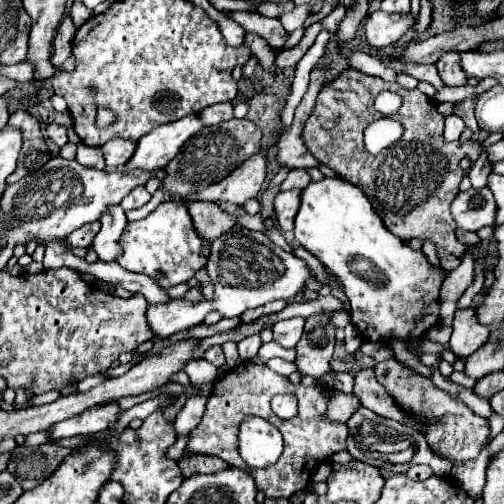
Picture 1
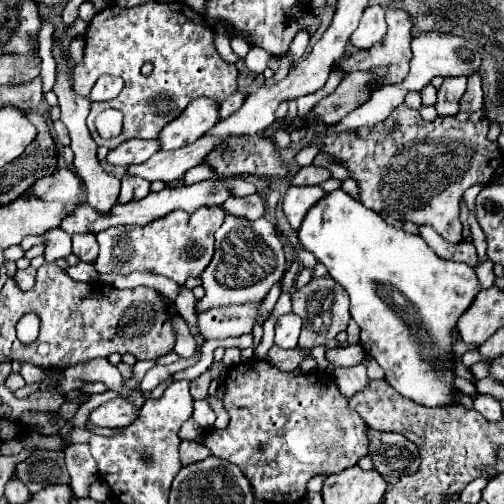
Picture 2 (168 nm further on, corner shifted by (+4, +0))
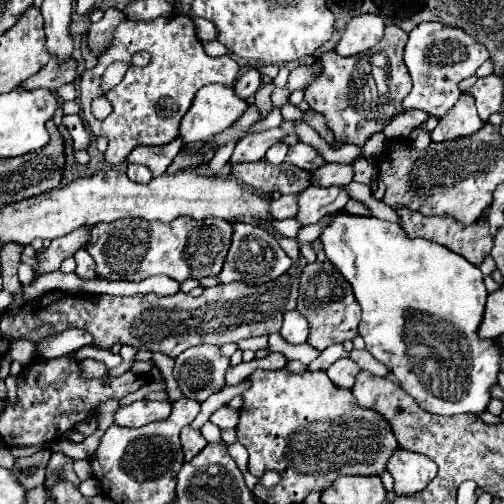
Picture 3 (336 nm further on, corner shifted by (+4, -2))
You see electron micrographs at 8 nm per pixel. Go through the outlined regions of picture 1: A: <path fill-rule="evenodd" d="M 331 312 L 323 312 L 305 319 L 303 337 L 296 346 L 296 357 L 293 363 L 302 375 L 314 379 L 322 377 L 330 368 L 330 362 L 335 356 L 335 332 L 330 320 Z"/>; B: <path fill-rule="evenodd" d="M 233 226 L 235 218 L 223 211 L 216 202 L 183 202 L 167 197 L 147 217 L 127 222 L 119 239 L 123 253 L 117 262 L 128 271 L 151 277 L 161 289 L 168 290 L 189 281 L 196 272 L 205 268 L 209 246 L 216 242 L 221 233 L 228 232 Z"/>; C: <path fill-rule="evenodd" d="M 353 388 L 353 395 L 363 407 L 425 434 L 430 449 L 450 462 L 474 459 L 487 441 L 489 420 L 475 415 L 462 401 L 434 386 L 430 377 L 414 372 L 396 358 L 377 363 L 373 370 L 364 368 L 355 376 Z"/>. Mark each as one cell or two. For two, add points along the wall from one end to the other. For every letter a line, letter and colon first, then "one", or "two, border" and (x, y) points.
A: one
B: two, border (185, 202), (196, 236), (204, 246), (208, 246)
C: two, border (373, 369), (376, 379), (405, 410), (421, 415), (428, 421), (425, 433)

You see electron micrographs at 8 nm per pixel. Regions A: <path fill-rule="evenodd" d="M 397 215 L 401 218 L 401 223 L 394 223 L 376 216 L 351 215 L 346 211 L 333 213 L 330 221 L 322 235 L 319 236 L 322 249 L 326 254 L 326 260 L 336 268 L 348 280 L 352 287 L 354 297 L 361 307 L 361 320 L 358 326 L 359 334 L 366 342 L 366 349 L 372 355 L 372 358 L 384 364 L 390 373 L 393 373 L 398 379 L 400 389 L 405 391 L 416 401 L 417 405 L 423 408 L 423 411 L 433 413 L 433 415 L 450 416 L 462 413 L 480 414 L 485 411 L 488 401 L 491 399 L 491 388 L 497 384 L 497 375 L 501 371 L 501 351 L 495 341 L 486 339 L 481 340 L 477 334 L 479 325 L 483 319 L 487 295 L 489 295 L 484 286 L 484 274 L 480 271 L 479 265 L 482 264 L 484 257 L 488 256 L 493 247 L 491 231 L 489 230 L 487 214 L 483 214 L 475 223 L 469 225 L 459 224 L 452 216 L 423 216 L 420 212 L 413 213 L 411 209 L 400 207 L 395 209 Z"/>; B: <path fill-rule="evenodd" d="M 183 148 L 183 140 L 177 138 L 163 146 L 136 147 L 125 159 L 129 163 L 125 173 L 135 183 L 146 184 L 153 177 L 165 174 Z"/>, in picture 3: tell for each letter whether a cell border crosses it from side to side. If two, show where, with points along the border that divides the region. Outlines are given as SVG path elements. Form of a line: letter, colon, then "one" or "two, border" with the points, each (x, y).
A: two, border (399, 223), (399, 226), (410, 236), (433, 240), (457, 254), (461, 254), (478, 267)
B: two, border (129, 164), (143, 164), (153, 176)

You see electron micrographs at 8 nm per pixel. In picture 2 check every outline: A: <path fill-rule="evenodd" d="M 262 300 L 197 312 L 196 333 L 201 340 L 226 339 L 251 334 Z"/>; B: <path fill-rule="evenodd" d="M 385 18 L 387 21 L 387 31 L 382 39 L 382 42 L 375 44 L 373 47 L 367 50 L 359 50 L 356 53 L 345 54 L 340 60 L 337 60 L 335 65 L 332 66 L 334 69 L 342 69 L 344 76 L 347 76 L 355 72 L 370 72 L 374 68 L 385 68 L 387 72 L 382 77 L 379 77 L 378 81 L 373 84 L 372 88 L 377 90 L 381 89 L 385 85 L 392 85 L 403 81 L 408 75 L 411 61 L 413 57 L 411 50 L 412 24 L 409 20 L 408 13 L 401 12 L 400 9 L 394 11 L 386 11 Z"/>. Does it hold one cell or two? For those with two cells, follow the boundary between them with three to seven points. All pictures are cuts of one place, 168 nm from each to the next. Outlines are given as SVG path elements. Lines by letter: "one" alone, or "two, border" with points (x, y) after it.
A: one
B: one

